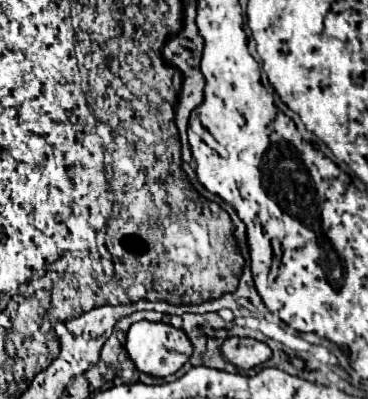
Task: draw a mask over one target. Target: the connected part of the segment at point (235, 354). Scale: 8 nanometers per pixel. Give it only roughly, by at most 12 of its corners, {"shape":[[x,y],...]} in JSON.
{"shape":[[249,337],[225,339],[221,353],[239,369],[271,357],[265,343]]}

